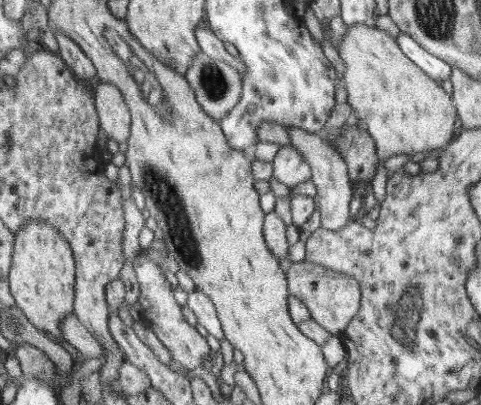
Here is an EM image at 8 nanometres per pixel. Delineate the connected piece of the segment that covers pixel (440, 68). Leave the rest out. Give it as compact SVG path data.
M400 33L396 41L407 57L419 65L419 68L422 68L423 72L431 78L441 82L449 80L453 68L447 61L423 49L413 37L407 34Z

